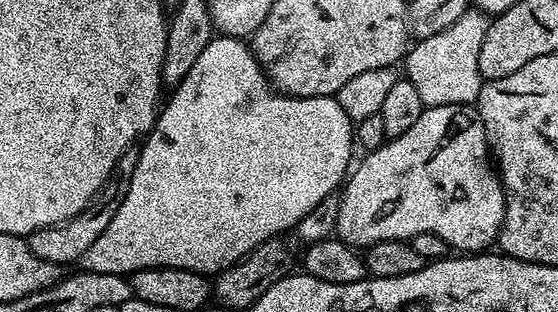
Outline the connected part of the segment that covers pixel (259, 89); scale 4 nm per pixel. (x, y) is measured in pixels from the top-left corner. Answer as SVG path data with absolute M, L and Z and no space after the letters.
M214 35L209 45L195 58L195 66L187 70L187 78L183 78L177 87L168 93L169 101L164 101L158 111L152 128L149 129L137 153L137 165L131 174L131 182L125 191L119 210L115 210L115 218L107 222L107 230L87 246L87 250L79 261L80 267L95 274L119 274L128 277L130 274L144 268L182 268L202 274L216 274L225 271L237 261L248 256L260 244L280 237L281 232L296 229L297 223L304 216L311 214L323 200L332 195L343 184L343 179L350 171L349 159L355 153L355 124L343 112L336 98L331 96L299 96L291 97L284 94L274 94L263 79L262 69L253 57L250 45L244 39L236 36Z

